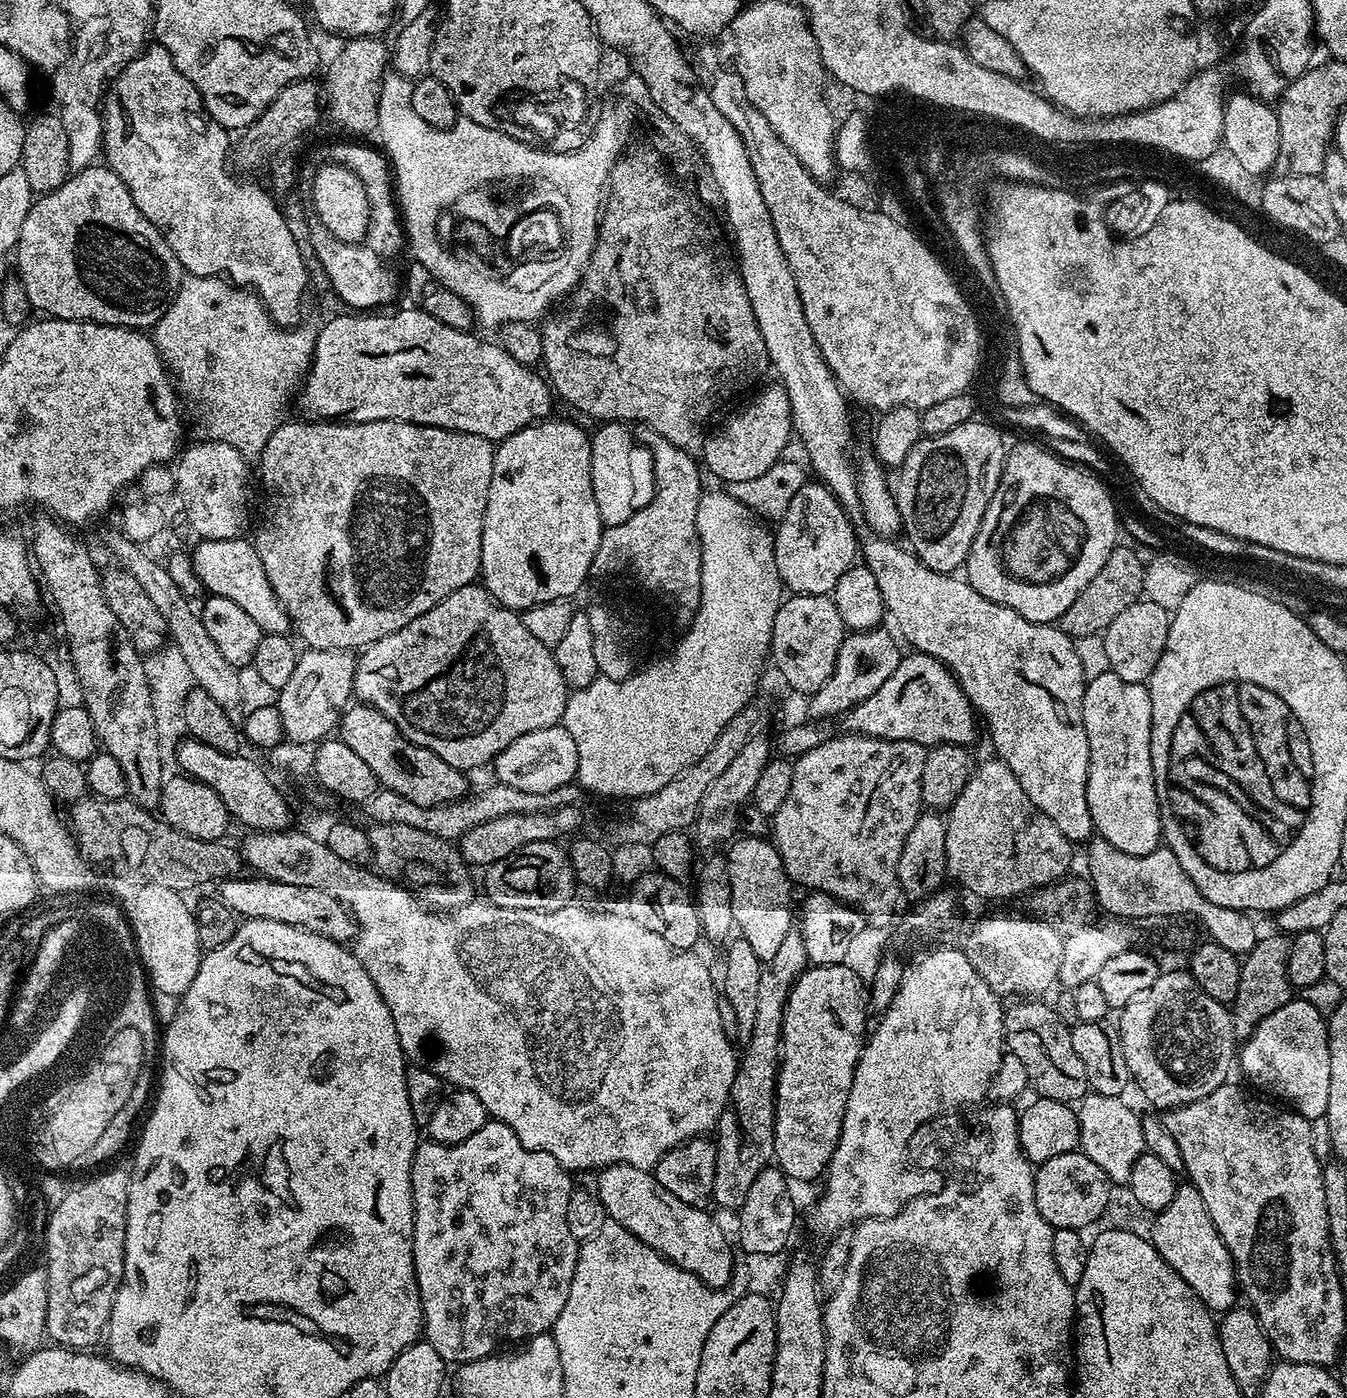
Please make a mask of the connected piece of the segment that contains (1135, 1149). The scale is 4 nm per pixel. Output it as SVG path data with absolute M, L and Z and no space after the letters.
M1092 1092L1079 1101L1078 1115L1080 1118L1079 1151L1090 1158L1090 1162L1102 1166L1102 1170L1113 1185L1127 1185L1130 1170L1134 1170L1134 1162L1146 1150L1144 1135L1140 1125L1141 1117L1120 1096L1103 1096Z

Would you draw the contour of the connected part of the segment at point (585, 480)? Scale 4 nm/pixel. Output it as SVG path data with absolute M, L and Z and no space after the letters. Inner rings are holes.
M545 418L537 423L526 426L495 445L494 470L490 478L490 490L486 502L486 518L482 526L482 562L480 563L479 579L482 587L492 595L504 608L523 610L533 608L542 602L554 602L554 598L575 597L575 592L584 584L584 579L592 572L594 554L600 545L602 525L598 514L598 502L594 502L594 486L590 482L590 446L592 441L589 433L583 432L576 424L568 420Z

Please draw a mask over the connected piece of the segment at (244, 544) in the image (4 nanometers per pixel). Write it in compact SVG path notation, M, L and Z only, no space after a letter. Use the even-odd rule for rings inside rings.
M201 539L192 552L192 568L196 571L201 586L205 588L205 593L230 598L230 602L242 606L242 610L246 610L246 614L250 614L250 618L258 622L261 633L285 635L290 628L288 616L266 578L266 570L258 558L255 543L246 539Z

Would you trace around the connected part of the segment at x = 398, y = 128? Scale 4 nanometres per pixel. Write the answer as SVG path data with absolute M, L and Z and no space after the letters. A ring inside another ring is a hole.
M395 70L385 71L378 98L376 132L394 173L394 191L402 213L406 244L416 255L413 256L415 263L430 270L442 286L465 300L471 306L475 319L479 323L481 320L488 328L496 330L509 321L539 321L549 311L551 300L563 301L571 292L578 266L584 264L586 249L592 248L592 226L595 224L592 221L592 200L586 200L584 192L568 196L568 208L576 208L576 216L566 214L560 223L568 227L564 236L572 236L572 252L564 254L564 264L554 258L540 258L540 268L532 268L532 272L536 272L536 280L540 280L540 272L544 272L544 276L552 276L544 288L540 288L540 284L532 288L532 284L524 280L524 284L520 284L520 292L512 292L512 288L504 288L504 284L488 280L484 272L476 272L472 264L448 260L448 256L436 248L436 240L432 240L432 216L436 216L436 208L452 206L452 196L456 196L456 192L464 192L468 184L476 184L476 180L492 180L492 176L504 176L504 152L496 152L496 144L504 144L504 134L492 132L486 126L478 126L478 122L463 118L447 128L432 128L422 122L422 118L414 114L414 106L410 106L412 85L409 77ZM480 136L488 136L488 144L480 144Z

